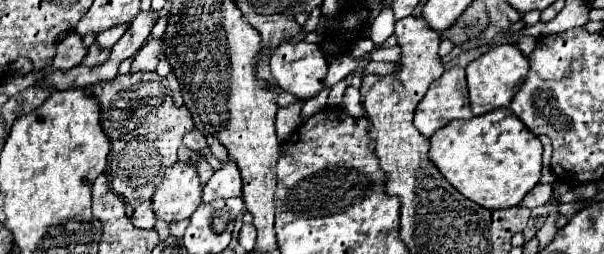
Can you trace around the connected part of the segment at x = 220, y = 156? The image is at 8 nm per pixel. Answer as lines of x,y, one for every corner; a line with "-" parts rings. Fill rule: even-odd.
208,135
206,137
206,141
208,141
208,145
210,145
210,151
212,151
212,155
218,159
218,161
222,161
222,163
226,163
228,159
230,159
230,155
228,155
228,151
216,141
216,139
212,139
212,135

